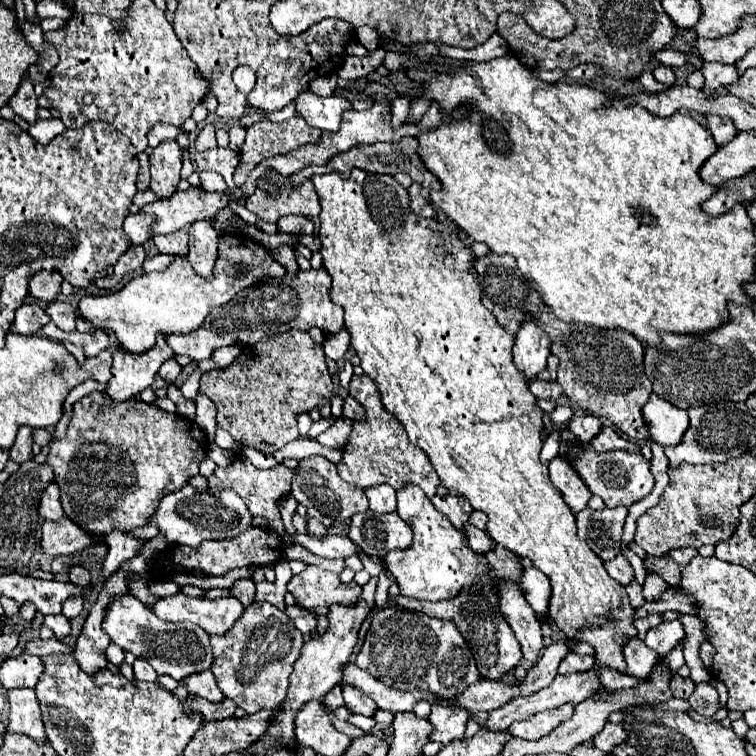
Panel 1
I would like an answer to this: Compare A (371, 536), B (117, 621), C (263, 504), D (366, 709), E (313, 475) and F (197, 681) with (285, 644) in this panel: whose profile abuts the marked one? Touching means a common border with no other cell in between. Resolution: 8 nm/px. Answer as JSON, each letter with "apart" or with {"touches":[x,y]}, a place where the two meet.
{"A":"apart","B":{"touches":[212,652]},"C":"apart","D":"apart","E":"apart","F":{"touches":[217,683]}}

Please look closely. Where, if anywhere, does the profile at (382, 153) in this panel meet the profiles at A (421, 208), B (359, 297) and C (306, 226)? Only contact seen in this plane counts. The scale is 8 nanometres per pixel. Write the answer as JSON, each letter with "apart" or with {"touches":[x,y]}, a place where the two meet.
{"A":{"touches":[419,189]},"B":{"touches":[373,173]},"C":"apart"}

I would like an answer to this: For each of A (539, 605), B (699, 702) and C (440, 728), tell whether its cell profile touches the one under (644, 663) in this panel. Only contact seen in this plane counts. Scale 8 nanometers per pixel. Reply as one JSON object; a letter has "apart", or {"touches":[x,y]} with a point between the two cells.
{"A":"apart","B":"apart","C":"apart"}

